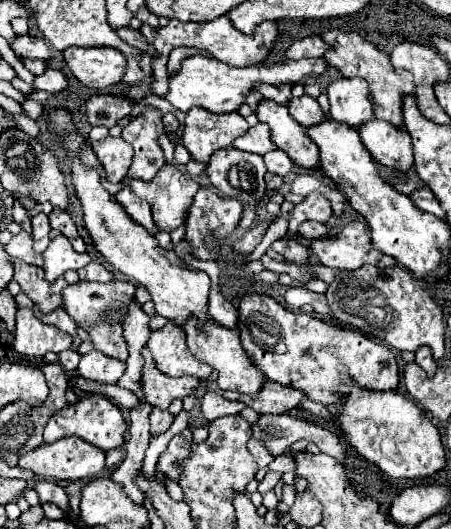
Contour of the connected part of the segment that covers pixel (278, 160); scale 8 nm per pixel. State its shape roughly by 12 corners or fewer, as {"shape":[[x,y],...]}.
{"shape":[[281,149],[263,155],[267,171],[281,177],[293,167]]}

